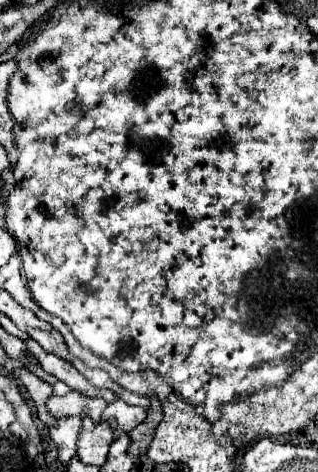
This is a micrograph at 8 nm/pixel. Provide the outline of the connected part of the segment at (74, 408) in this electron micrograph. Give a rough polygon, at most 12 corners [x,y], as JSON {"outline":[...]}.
{"outline":[[74,390],[50,396],[54,418],[88,416],[100,422],[106,402]]}

